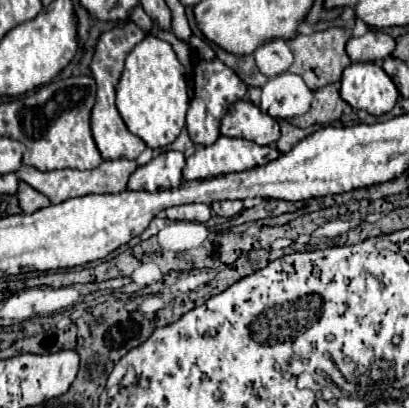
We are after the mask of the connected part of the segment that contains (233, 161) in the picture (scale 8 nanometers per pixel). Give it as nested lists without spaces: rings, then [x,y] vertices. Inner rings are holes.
[[[220,137],[210,147],[198,147],[192,157],[186,159],[184,179],[206,179],[222,173],[246,171],[258,165],[266,165],[278,159],[282,153],[276,145],[256,145],[248,139]]]

